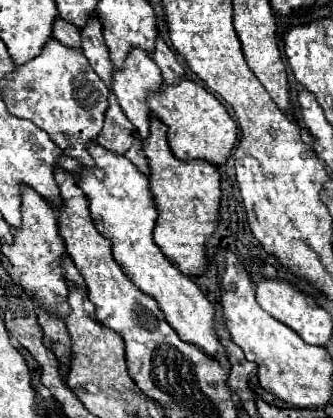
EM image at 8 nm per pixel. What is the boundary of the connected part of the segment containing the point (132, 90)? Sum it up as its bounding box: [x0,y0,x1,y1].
[111,47,163,139]

